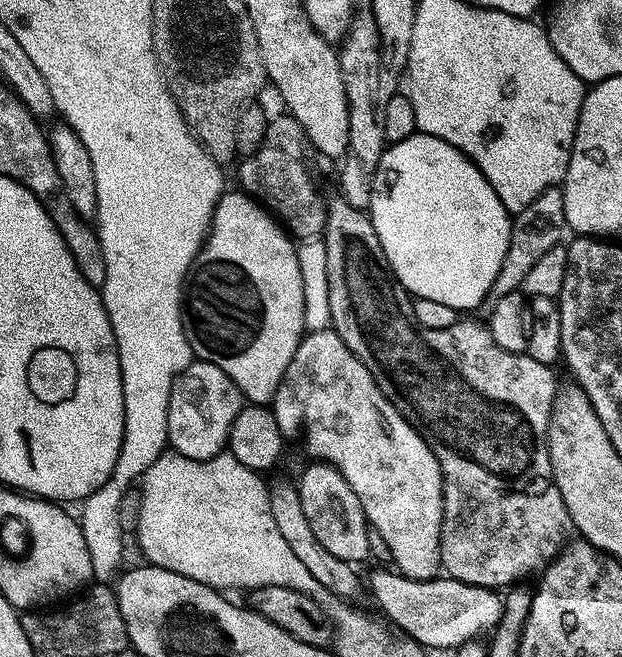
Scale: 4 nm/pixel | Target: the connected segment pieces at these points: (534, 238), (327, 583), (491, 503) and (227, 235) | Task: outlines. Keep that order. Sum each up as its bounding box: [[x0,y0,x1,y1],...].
[[488,187,566,302],[269,480,366,602],[322,198,573,590],[182,190,306,405]]

